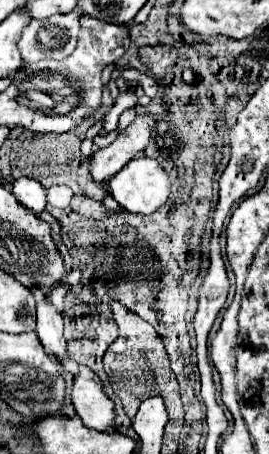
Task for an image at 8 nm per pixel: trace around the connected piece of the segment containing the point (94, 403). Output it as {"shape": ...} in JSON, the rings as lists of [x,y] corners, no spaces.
{"shape":[[[78,366],[72,386],[72,404],[84,426],[114,432],[114,404],[104,394],[102,382],[88,366]]]}

